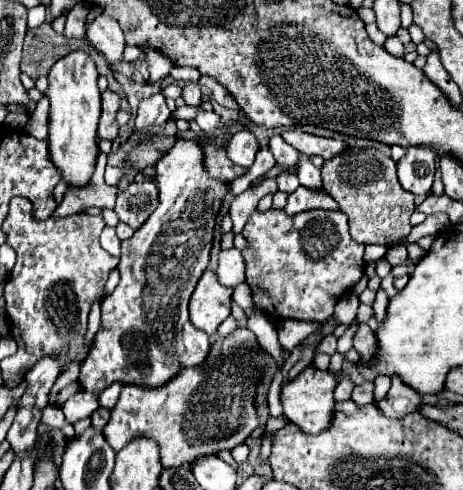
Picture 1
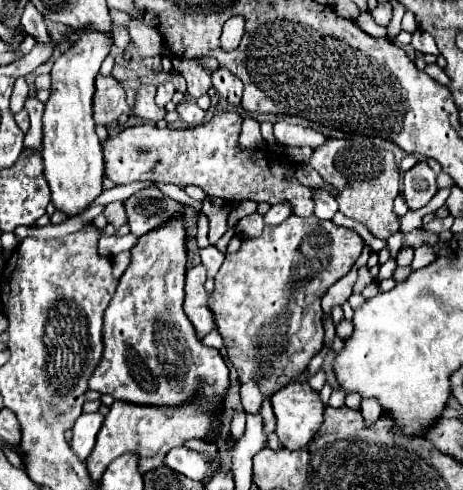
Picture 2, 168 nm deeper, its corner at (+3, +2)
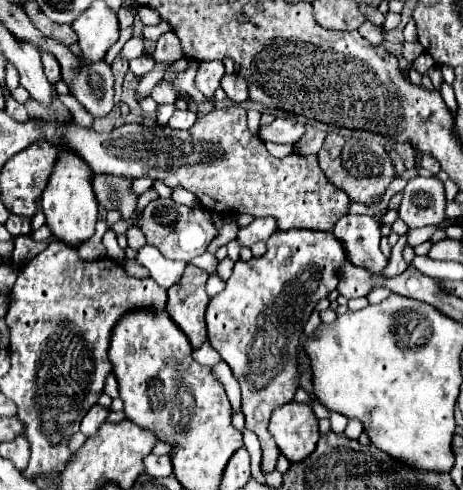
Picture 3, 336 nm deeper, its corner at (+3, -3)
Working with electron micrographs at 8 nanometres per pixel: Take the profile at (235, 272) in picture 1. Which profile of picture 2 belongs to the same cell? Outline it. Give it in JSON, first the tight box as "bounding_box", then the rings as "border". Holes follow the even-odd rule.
{"bounding_box":[201,245,225,277],"border":[[[213,245],[201,249],[201,261],[207,267],[207,275],[209,277],[215,277],[217,275],[217,269],[221,269],[223,259],[225,259],[225,255],[217,247],[213,247]]]}

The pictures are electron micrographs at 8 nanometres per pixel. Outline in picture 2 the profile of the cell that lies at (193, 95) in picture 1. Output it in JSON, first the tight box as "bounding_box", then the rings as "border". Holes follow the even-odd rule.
{"bounding_box":[173,59,211,99],"border":[[[173,59],[173,67],[181,67],[183,77],[187,81],[187,93],[193,99],[205,95],[209,91],[209,87],[211,87],[211,77],[209,77],[211,73],[201,69],[197,63],[199,61],[195,61],[195,59],[193,61],[189,61],[189,59]]]}

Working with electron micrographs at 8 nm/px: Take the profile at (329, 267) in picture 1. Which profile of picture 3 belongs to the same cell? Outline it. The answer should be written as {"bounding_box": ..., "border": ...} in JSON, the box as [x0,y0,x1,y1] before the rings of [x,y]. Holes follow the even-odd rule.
{"bounding_box":[205,230,347,474],"border":[[[277,230],[267,240],[265,256],[251,258],[249,262],[235,262],[225,290],[213,296],[207,306],[205,320],[209,344],[229,364],[241,386],[245,428],[255,432],[261,442],[263,474],[275,470],[281,454],[267,424],[273,410],[287,404],[297,390],[297,350],[303,326],[315,304],[337,288],[337,270],[343,262],[347,262],[347,258],[333,234],[315,234],[315,230]]]}

